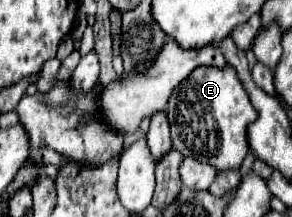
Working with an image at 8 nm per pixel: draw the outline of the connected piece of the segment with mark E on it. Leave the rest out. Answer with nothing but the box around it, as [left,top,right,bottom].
[168,66,258,170]

